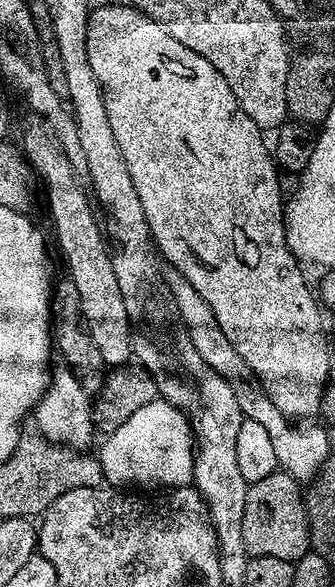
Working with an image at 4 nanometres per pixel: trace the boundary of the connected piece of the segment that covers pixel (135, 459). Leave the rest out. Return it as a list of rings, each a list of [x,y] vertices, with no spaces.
[[[157,399],[151,401],[146,407],[134,411],[122,427],[118,427],[103,438],[104,446],[98,450],[100,466],[104,472],[104,480],[112,487],[132,487],[128,485],[168,485],[164,487],[188,487],[193,484],[192,472],[196,462],[196,450],[192,427],[188,423],[183,411],[175,409],[169,401]]]

